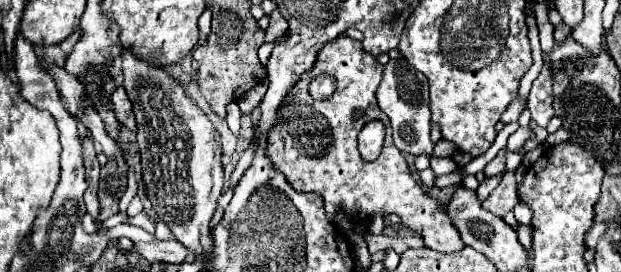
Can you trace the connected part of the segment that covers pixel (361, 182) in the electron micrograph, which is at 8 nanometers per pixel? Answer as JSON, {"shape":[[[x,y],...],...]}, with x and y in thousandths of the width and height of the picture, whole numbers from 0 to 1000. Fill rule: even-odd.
{"shape":[[[543,136],[530,151],[501,261],[494,261],[456,364],[446,415],[446,452],[430,489],[430,555],[427,570],[446,629],[452,629],[475,702],[510,710],[523,732],[523,776],[530,813],[539,805],[543,768],[556,768],[575,820],[597,813],[607,783],[626,790],[636,783],[646,798],[649,827],[668,849],[684,879],[691,915],[707,930],[742,923],[749,901],[739,879],[726,805],[717,783],[717,754],[704,746],[697,724],[681,710],[681,695],[665,665],[652,577],[633,533],[630,452],[623,423],[610,401],[604,335],[617,290],[617,239],[597,195],[585,188],[581,151],[562,136]],[[530,268],[543,298],[543,342],[514,379],[494,349],[494,305],[501,276]],[[585,401],[588,423],[578,445],[568,445],[568,408]],[[594,445],[614,445],[623,467],[623,526],[610,585],[591,599],[575,555],[575,496]]]}

